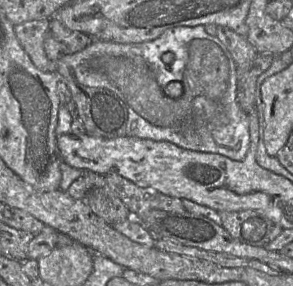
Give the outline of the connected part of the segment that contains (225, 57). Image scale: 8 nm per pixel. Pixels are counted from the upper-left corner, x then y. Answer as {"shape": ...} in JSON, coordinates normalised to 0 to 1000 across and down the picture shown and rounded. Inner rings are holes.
{"shape":[[[693,87],[573,101],[539,133],[481,150],[317,140],[283,175],[208,196],[273,294],[369,311],[423,357],[437,395],[427,472],[570,493],[659,528],[744,535],[805,563],[840,549],[853,517],[853,427],[809,353],[809,227],[771,161],[737,126],[706,119]],[[573,182],[590,185],[594,210],[563,224],[549,203]]]}

